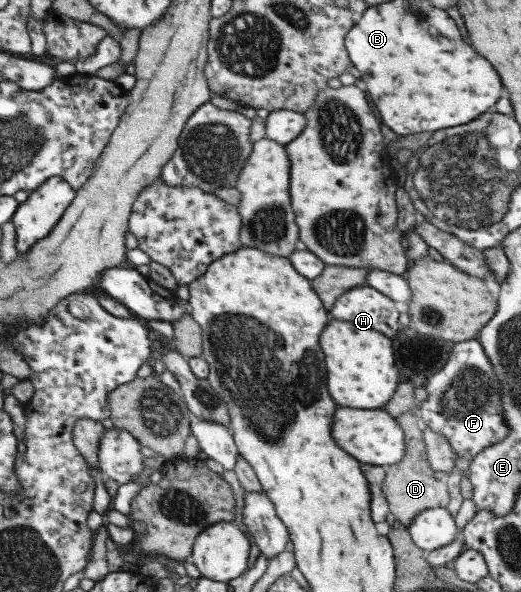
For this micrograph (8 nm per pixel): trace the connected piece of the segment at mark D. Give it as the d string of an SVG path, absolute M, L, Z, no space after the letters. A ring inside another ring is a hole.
M413 411L405 412L397 417L405 431L405 443L407 443L407 454L399 463L387 467L383 490L390 504L390 512L395 520L402 522L409 528L413 520L424 510L435 507L446 507L451 500L449 490L445 485L445 479L435 478L435 469L432 467L428 457L428 447L424 439L424 430L419 428Z

